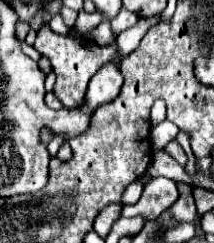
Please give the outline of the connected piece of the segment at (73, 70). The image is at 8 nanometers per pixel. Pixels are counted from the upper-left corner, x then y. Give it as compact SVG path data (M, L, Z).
M43 25L37 31L37 39L33 43L33 47L51 61L53 73L57 75L57 83L55 83L55 95L61 99L61 103L65 107L73 107L77 103L83 101L85 91L87 91L87 83L89 79L99 71L99 67L111 59L117 57L115 45L107 45L101 47L97 43L93 43L89 37L81 37L81 35L57 35L49 29L49 25Z

